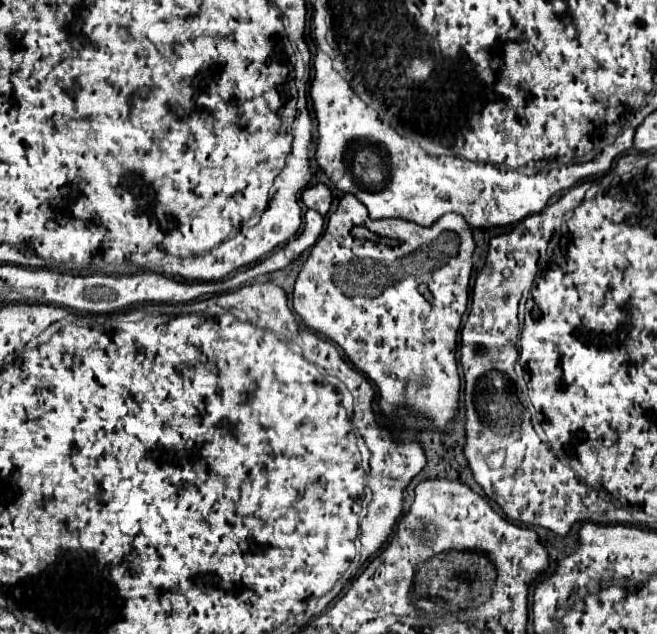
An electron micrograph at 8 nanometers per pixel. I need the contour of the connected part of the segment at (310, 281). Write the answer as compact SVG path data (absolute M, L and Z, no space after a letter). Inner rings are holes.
M344 194L338 210L330 214L326 232L318 238L298 274L294 310L308 328L336 342L346 358L374 382L384 414L400 410L424 412L440 430L446 430L458 408L456 336L468 302L472 252L474 238L462 216L442 216L430 228L406 220L370 220L360 200ZM356 226L370 230L370 236L354 236L352 228Z

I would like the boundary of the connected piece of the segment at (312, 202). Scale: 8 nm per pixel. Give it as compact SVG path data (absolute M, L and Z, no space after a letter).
M324 184L308 186L308 188L302 192L302 202L304 202L310 210L316 210L318 214L326 216L328 210L330 210L330 204L332 204L332 192L330 192L330 188L324 186Z

